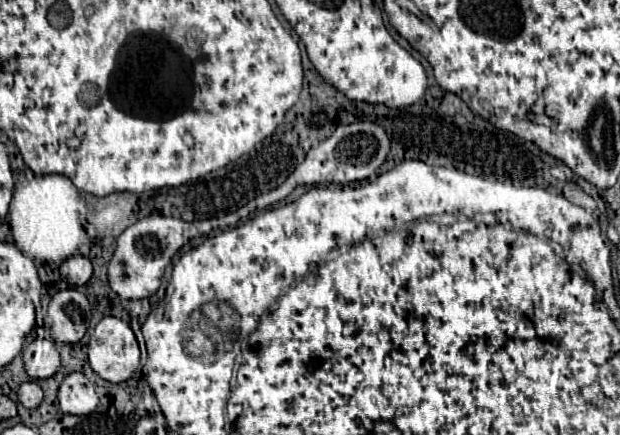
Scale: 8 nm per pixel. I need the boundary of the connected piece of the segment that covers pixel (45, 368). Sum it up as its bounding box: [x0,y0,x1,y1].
[24,339,60,379]

